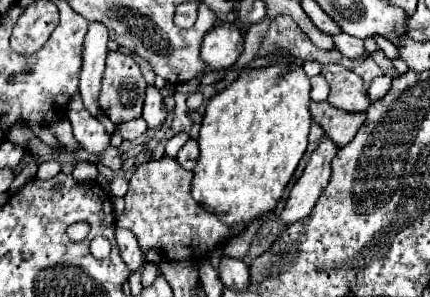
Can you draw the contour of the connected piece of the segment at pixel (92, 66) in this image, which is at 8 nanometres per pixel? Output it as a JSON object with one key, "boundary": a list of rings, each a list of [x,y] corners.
{"boundary":[[[90,23],[84,39],[82,71],[80,71],[80,93],[90,115],[98,115],[98,93],[100,79],[104,73],[104,59],[108,53],[108,29],[104,23]]]}

